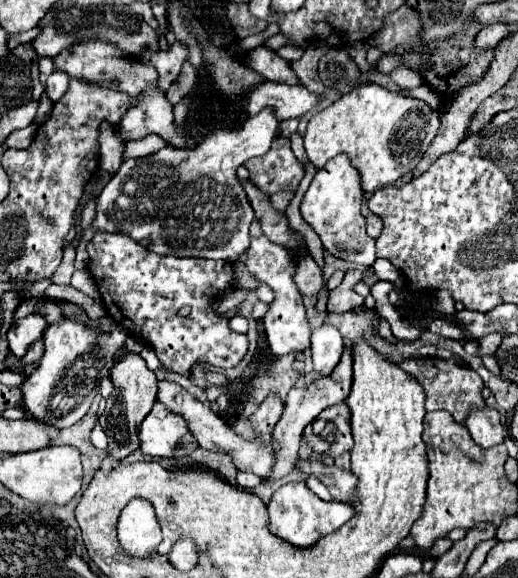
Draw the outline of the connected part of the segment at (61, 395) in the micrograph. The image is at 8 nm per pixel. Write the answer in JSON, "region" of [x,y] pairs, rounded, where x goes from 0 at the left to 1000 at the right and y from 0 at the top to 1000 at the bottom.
{"region":[[[122,554],[114,564],[95,564],[87,571],[87,612],[75,623],[75,640],[68,640],[41,664],[41,706],[56,723],[102,734],[106,740],[133,740],[153,730],[187,675],[191,657],[210,651],[210,637],[218,633],[218,612],[241,595],[245,574],[237,567],[222,567],[214,578],[199,578],[187,567],[168,567],[145,554]]]}

